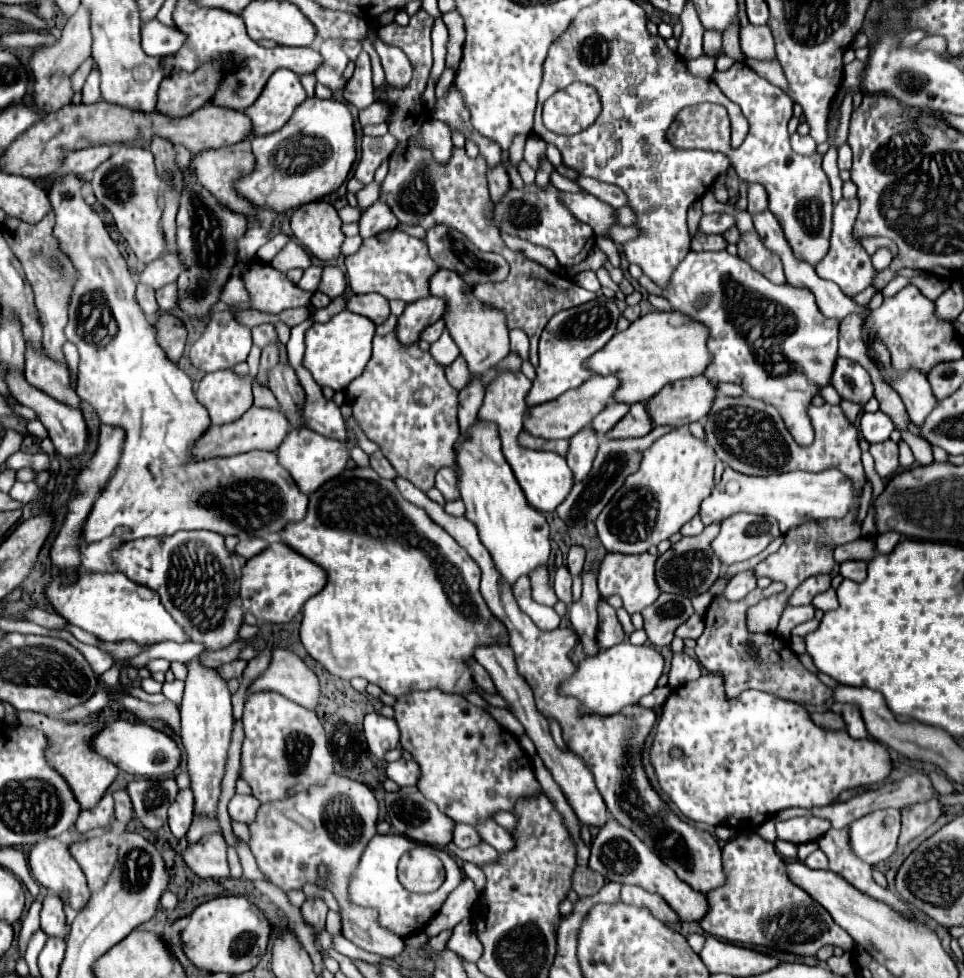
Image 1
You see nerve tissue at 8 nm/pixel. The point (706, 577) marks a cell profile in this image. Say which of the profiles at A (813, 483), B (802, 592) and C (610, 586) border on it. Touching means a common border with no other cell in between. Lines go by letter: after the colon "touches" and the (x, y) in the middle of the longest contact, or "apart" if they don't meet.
A: touches (713, 522)
B: apart
C: touches (655, 576)

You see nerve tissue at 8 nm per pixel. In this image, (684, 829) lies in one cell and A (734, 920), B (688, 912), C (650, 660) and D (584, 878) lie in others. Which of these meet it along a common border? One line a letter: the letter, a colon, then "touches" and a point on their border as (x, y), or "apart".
A: touches (722, 870)
B: touches (657, 856)
C: touches (581, 702)
D: apart

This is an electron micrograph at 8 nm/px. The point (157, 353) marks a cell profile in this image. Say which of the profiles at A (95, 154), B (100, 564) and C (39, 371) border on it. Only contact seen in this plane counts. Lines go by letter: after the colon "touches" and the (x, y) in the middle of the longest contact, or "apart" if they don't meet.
A: touches (74, 172)
B: touches (109, 538)
C: touches (77, 392)

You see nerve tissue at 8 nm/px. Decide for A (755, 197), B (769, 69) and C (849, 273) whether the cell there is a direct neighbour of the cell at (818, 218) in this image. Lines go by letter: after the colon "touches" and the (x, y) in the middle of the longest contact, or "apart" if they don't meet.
A: touches (765, 191)
B: touches (766, 79)
C: touches (830, 236)

